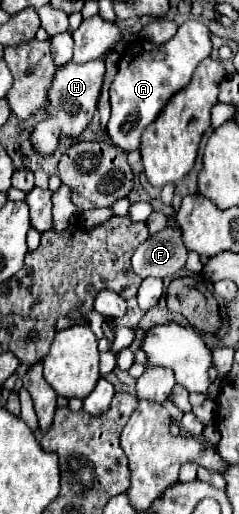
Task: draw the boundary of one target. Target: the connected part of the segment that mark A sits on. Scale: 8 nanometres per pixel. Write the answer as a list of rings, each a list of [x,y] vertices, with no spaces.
[[[186,20],[178,28],[178,32],[162,46],[152,44],[148,40],[132,42],[126,54],[122,56],[118,64],[118,74],[110,86],[112,116],[106,128],[114,146],[118,146],[124,152],[138,150],[142,130],[148,124],[152,124],[152,120],[156,120],[162,106],[170,100],[170,96],[190,82],[194,68],[200,64],[200,60],[208,58],[210,52],[212,52],[210,32],[198,20]]]

